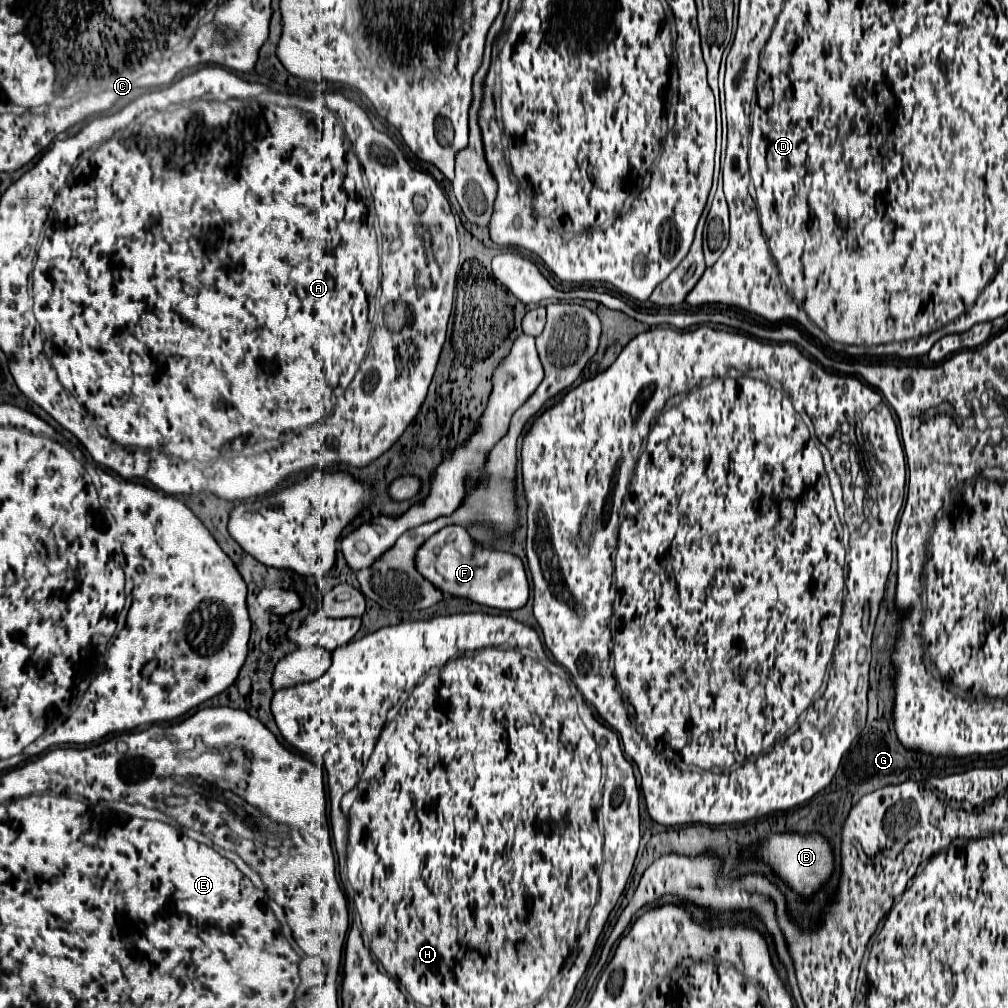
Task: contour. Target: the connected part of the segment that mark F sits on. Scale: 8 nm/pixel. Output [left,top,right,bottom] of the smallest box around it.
[416,525,530,609]

